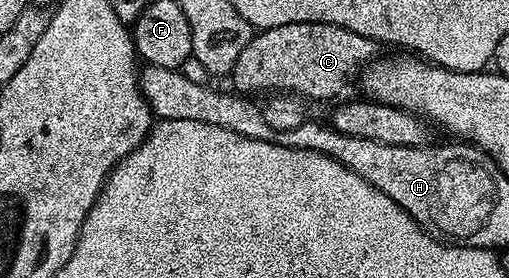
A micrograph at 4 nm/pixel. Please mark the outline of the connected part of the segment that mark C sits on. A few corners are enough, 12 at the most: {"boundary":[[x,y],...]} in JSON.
{"boundary":[[326,23],[261,29],[240,95],[339,98],[377,42]]}

